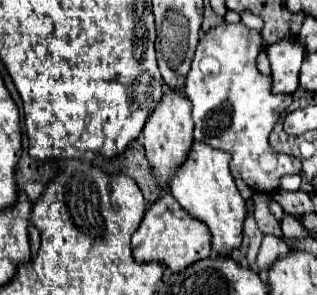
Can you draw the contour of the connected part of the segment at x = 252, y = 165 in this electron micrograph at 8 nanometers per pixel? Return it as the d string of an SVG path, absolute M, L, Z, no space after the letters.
M220 24L198 42L184 96L192 102L194 140L232 154L230 172L256 192L274 192L284 174L300 174L300 160L278 154L268 144L268 134L280 114L292 104L290 94L272 94L270 78L256 70L262 36L244 24Z

